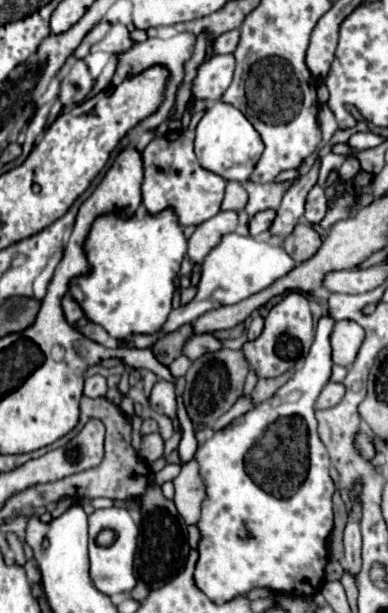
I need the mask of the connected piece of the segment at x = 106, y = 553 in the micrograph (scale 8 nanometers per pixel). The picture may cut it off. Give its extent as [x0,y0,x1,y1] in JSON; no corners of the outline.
[88,506,138,596]

